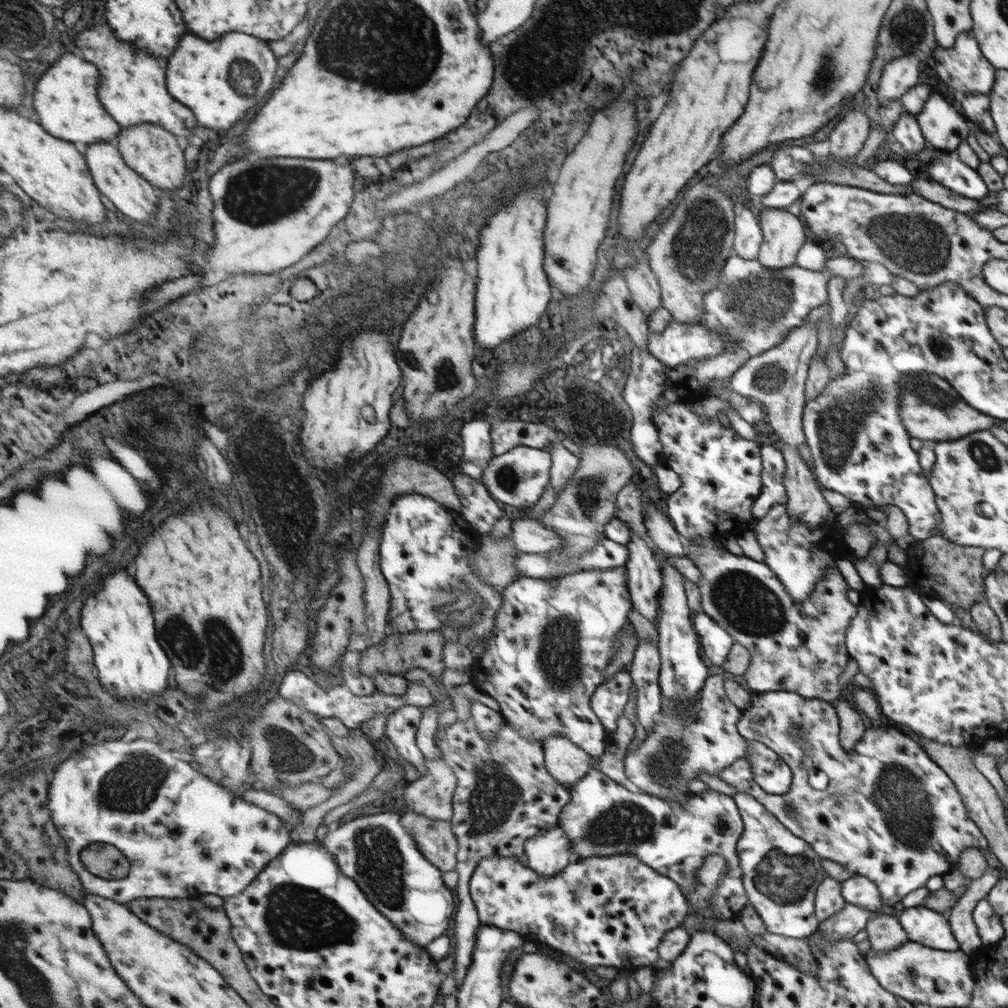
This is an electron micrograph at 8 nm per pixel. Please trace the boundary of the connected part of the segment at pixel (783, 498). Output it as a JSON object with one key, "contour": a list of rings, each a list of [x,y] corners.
{"contour":[[[768,443],[759,446],[763,468],[760,480],[763,489],[752,505],[752,517],[755,520],[761,519],[774,506],[788,503],[788,490],[785,490],[782,482],[782,474],[785,470],[782,454]]]}

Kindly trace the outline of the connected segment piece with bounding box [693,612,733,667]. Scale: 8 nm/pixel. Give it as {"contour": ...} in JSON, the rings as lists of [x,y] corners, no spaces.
{"contour":[[[698,612],[693,618],[693,629],[700,638],[701,650],[709,664],[722,666],[732,648],[733,638],[725,632],[707,613]]]}

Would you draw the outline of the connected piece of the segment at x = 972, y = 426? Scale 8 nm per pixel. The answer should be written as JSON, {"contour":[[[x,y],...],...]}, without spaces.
{"contour":[[[925,373],[908,374],[900,381],[901,418],[910,437],[922,441],[933,440],[936,443],[961,439],[978,430],[989,430],[995,424],[993,417],[977,412],[977,409],[965,404],[956,389],[938,376]]]}

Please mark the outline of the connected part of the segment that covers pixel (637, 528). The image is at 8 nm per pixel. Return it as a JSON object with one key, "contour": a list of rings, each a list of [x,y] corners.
{"contour":[[[627,484],[621,488],[621,492],[617,494],[615,500],[615,512],[617,512],[617,520],[624,523],[634,535],[647,539],[647,531],[643,525],[641,513],[641,490],[639,484]]]}

